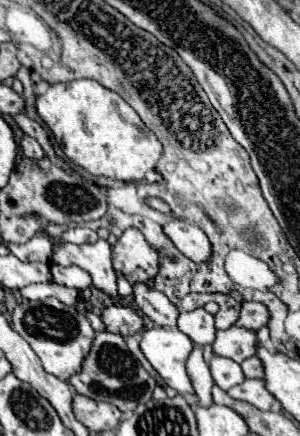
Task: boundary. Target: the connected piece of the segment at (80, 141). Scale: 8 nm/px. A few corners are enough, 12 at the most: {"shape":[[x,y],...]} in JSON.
{"shape":[[96,80],[52,84],[36,110],[66,158],[142,180],[162,142]]}

